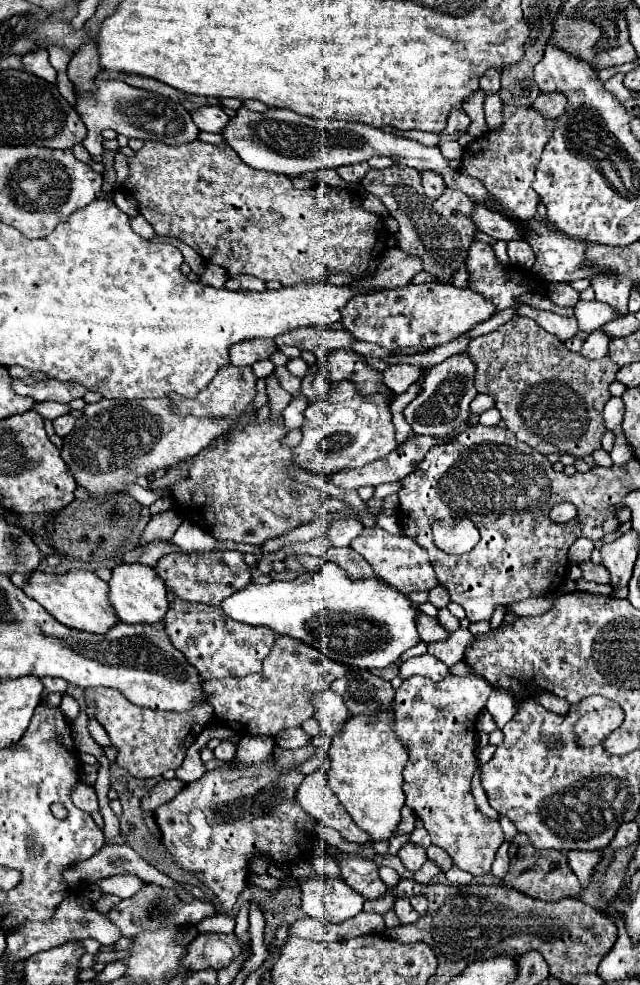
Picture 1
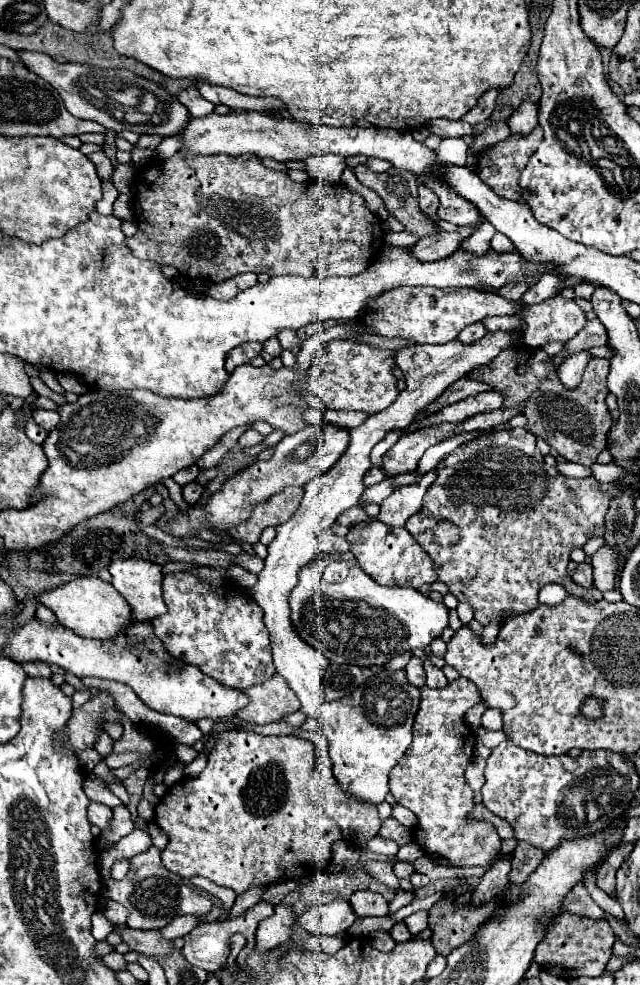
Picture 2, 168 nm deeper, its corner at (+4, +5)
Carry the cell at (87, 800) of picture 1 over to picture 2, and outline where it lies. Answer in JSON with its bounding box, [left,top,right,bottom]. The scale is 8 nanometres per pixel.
[88,800,112,830]

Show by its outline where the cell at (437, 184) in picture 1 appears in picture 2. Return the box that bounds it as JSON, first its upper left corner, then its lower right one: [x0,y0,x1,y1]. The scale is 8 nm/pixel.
[418,184,440,216]

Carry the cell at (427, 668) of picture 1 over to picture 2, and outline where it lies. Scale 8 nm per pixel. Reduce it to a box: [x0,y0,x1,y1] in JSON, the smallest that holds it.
[424,658,448,688]

